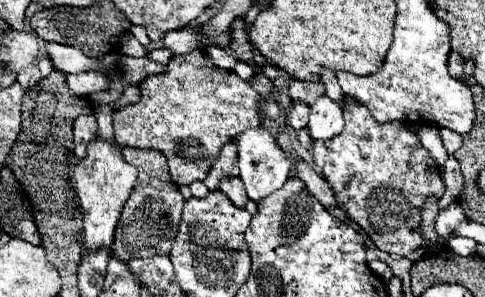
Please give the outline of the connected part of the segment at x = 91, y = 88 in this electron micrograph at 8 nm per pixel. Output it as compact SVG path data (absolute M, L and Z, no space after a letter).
M85 71L85 73L77 73L77 75L67 75L67 85L69 85L69 89L73 89L73 93L91 95L91 93L109 89L109 79L103 73Z

